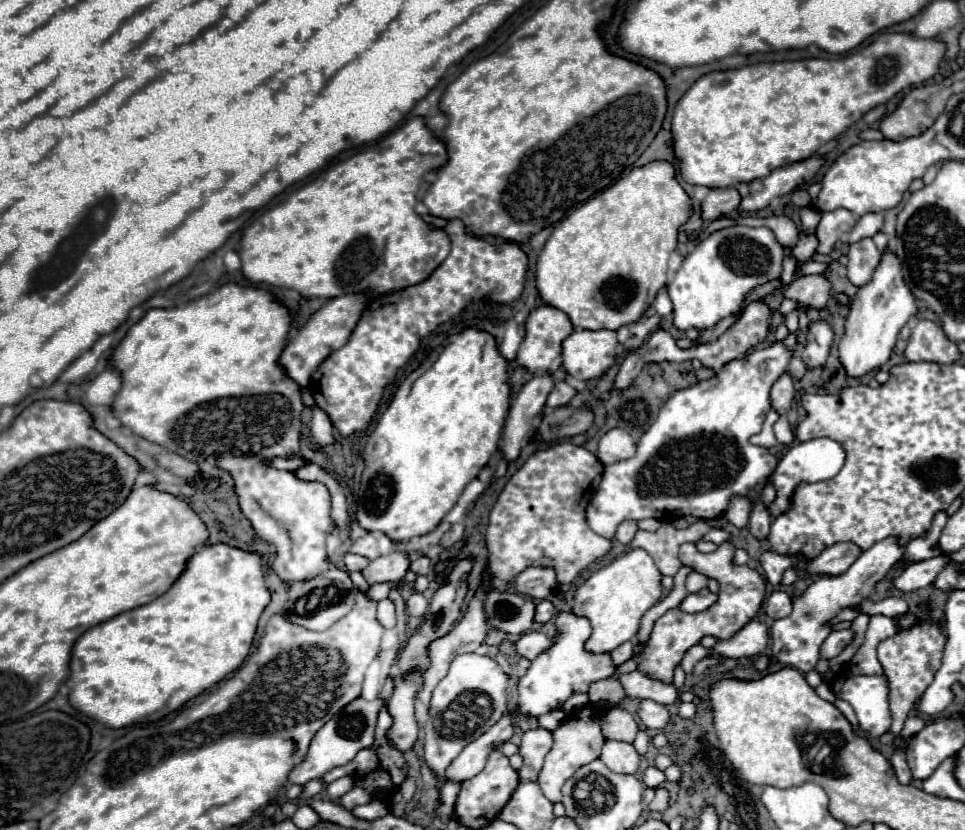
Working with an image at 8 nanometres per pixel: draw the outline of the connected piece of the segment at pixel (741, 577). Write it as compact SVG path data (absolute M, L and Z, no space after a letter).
M723 542L711 554L701 554L695 544L681 544L679 560L687 566L693 566L697 572L715 578L719 582L719 600L717 604L699 614L685 614L679 608L665 612L653 626L653 634L645 644L637 670L649 674L649 678L673 682L673 672L681 664L685 652L699 644L703 636L713 636L715 640L729 640L733 634L737 634L737 630L741 630L749 620L755 618L765 600L765 582L757 570L751 570L749 566L735 566L733 552L735 546L731 542Z

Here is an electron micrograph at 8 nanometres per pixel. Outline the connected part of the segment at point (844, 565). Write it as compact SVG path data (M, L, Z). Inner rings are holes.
M841 542L841 544L833 544L831 548L823 550L815 560L811 560L805 568L805 572L809 576L817 576L817 574L829 574L829 576L837 576L843 574L861 554L861 550L853 544L853 542Z

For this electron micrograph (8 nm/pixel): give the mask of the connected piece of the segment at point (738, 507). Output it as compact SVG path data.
M733 498L733 502L729 502L729 510L725 512L725 518L737 528L743 528L749 520L749 512L751 512L749 498Z

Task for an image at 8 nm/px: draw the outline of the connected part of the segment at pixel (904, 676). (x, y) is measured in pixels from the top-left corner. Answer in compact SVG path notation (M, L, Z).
M919 622L879 644L877 656L885 670L885 676L889 680L889 690L891 690L891 694L889 694L891 714L893 714L893 724L889 730L891 734L899 734L903 730L905 720L907 720L909 712L913 710L917 698L921 698L921 694L927 690L929 682L933 682L935 672L941 668L943 648L945 648L945 636L941 634L939 626L931 624L931 622Z

